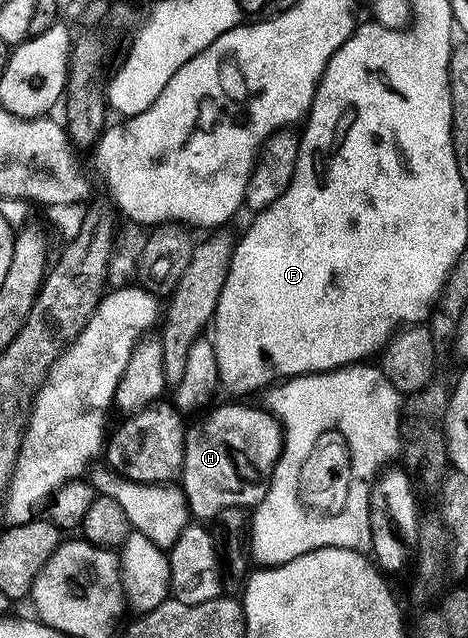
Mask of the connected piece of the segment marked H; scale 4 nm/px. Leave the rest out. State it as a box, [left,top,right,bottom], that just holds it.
[179,401,283,520]

